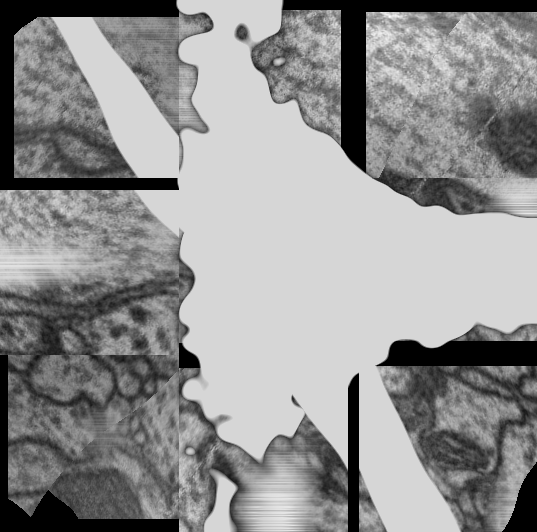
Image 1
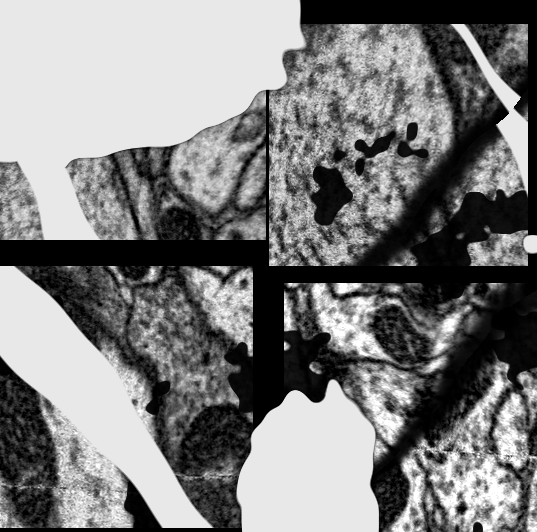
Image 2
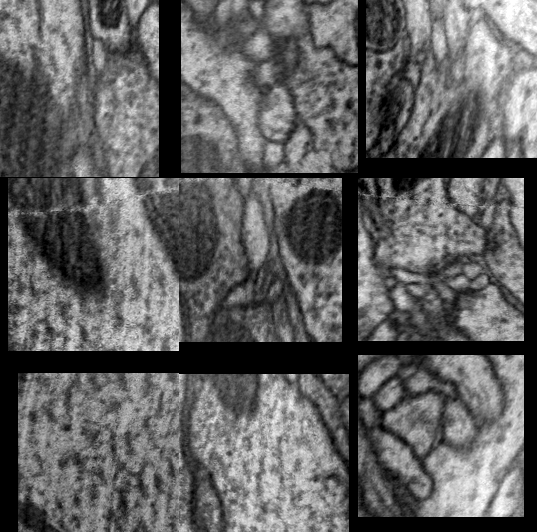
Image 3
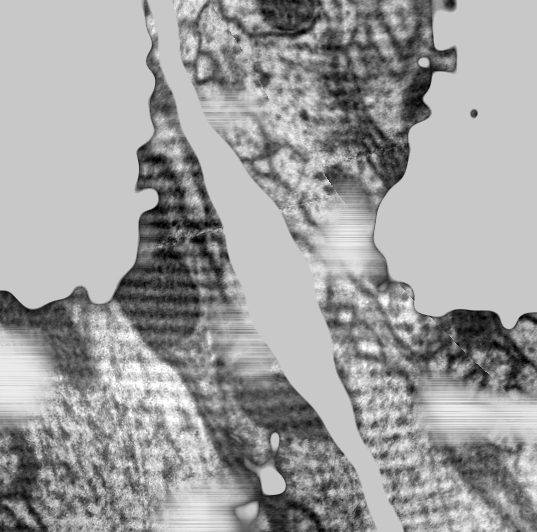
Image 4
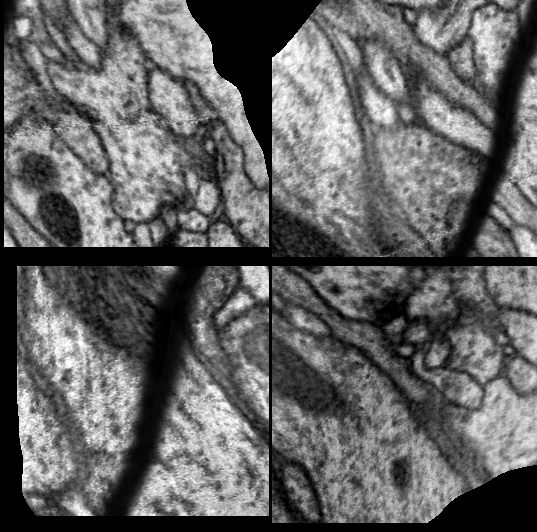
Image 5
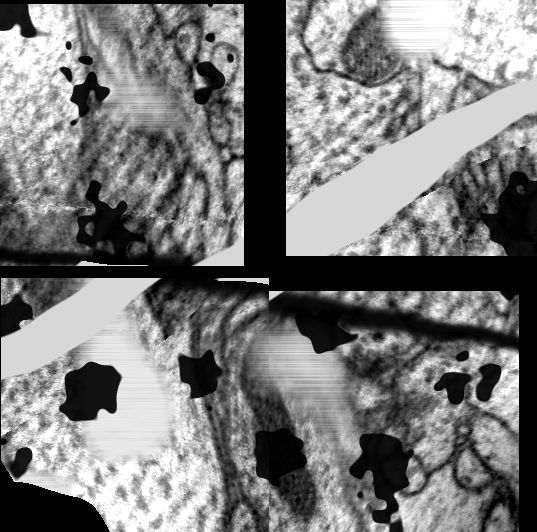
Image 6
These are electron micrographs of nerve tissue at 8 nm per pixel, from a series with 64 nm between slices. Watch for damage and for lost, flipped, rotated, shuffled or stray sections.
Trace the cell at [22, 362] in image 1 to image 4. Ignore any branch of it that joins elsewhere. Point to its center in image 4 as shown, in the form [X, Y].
[532, 382]

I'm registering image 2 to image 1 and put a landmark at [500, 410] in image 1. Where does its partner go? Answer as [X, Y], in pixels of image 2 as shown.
[327, 300]

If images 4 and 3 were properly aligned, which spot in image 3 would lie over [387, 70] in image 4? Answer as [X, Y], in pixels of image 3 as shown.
[433, 108]

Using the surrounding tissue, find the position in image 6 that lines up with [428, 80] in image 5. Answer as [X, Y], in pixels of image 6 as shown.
[151, 50]

